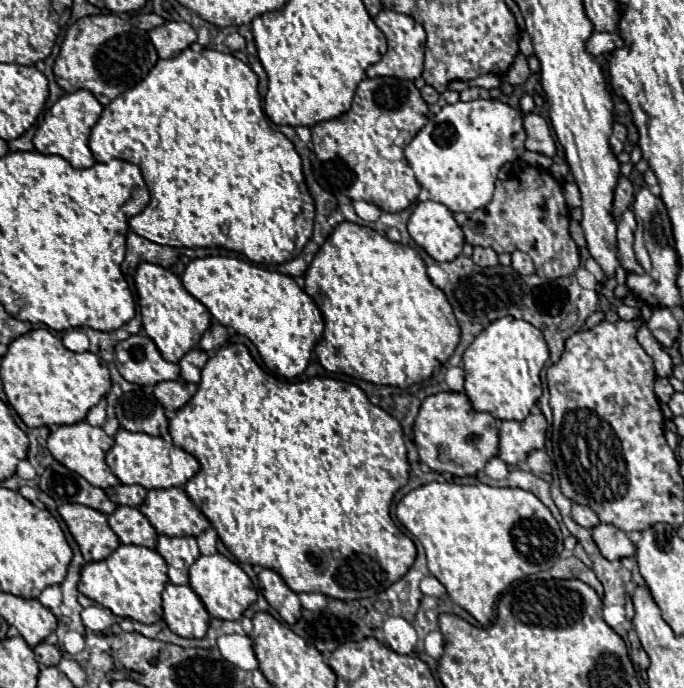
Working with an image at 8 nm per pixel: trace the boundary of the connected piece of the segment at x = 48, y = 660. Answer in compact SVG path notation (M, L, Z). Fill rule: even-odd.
M39 643L37 647L33 647L33 653L35 653L37 663L41 665L57 665L61 659L61 651L49 643Z

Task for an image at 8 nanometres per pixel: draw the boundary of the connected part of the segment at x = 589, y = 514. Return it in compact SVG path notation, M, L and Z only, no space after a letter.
M573 505L573 515L575 515L575 521L579 523L579 525L583 525L583 527L595 527L595 525L599 525L599 517L589 509L589 507L585 507L585 505Z

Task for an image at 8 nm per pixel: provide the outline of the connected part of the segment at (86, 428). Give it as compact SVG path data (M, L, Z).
M79 421L73 425L59 425L55 431L51 431L47 439L47 449L59 463L63 463L67 469L79 473L91 485L101 489L119 485L119 479L111 473L111 469L105 463L105 453L111 449L111 445L113 445L113 439L101 427L93 427L87 421Z

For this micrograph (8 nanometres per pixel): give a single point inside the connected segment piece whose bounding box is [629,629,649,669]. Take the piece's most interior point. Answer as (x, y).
(637, 654)

